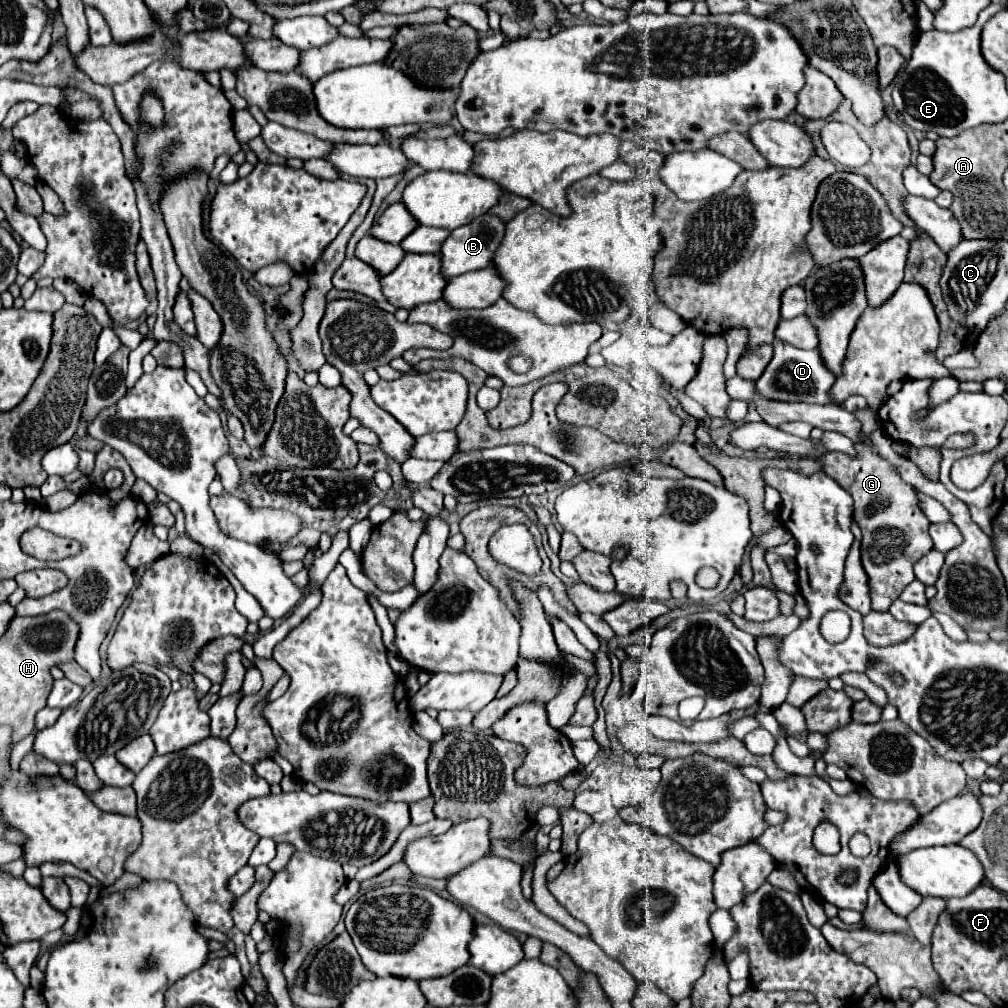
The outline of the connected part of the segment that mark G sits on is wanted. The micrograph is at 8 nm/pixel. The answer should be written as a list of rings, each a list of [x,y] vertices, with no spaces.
[[[855,444],[859,450],[857,458],[843,452],[821,454],[823,470],[839,486],[843,486],[855,500],[855,520],[863,532],[861,540],[861,562],[869,572],[871,586],[871,608],[889,610],[893,600],[915,580],[913,564],[933,550],[929,536],[929,520],[917,506],[915,490],[897,478],[897,472],[865,444]]]

